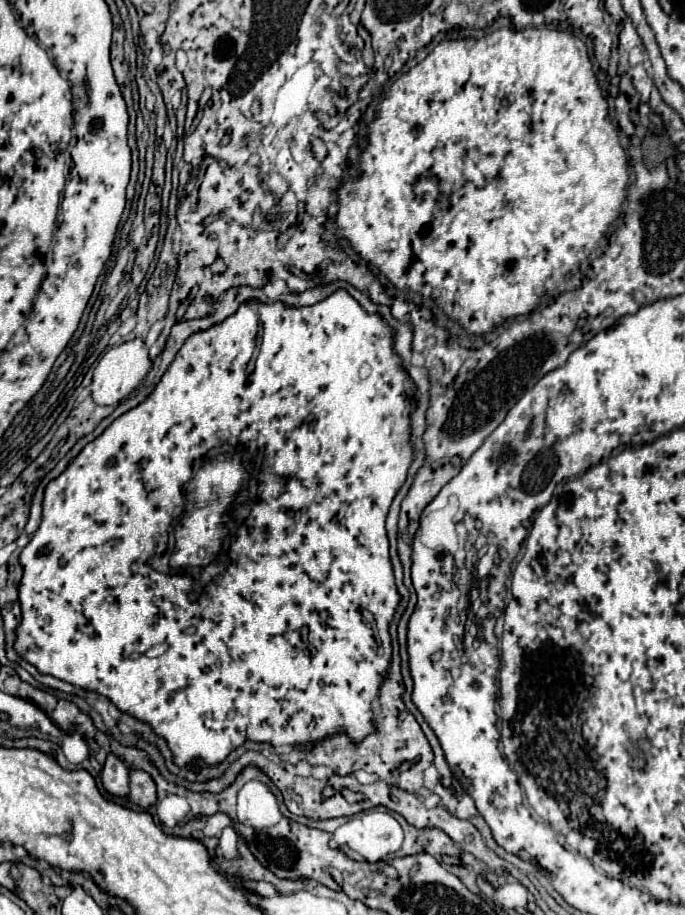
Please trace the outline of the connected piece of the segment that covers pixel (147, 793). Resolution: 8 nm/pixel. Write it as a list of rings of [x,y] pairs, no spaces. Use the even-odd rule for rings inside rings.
[[[131,770],[131,792],[129,798],[141,808],[149,808],[157,802],[157,784],[145,770]]]

